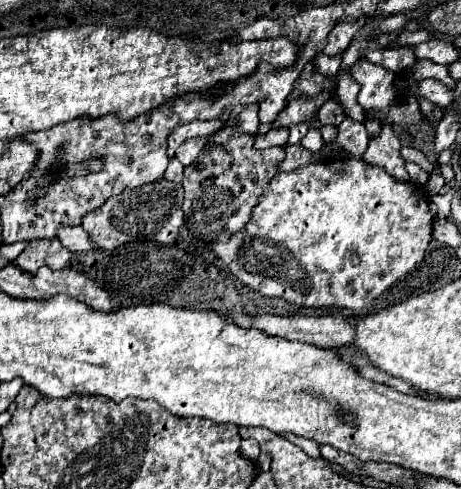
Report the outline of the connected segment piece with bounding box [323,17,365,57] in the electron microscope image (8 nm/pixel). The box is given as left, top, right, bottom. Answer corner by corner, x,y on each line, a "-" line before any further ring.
361,17
361,19
357,19
355,23
341,23
341,25
337,25
337,27
329,33
329,37
327,37
329,43
325,45
323,53
325,53
325,55
331,55
331,57
343,55
343,53
349,49
351,41
353,41
353,35
357,33
359,27
363,27
363,23
365,23
365,19

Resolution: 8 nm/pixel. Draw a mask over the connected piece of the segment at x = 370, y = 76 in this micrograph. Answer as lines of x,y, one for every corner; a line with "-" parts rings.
359,59
353,67
351,67
351,75
357,83
361,83
361,91
359,91
359,105
369,111
381,111
385,113
391,103
399,97
397,87
395,87
395,75
387,69
383,69
381,65
373,65
365,59

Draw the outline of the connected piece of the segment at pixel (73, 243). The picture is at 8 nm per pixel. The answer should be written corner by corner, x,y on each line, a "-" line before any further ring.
59,227
57,239
69,249
69,251
91,251
97,249
91,235
83,227

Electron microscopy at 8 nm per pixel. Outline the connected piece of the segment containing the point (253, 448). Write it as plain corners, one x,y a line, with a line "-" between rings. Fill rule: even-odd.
243,439
241,441
241,455
245,459
251,459
251,461
257,461
261,449
259,449
259,443
255,439

